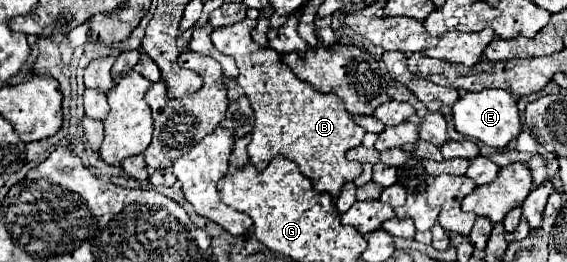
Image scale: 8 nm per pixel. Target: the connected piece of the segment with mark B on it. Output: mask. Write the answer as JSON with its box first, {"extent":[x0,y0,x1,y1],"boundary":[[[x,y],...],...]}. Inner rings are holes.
{"extent":[210,17,366,197],"boundary":[[[246,17],[234,25],[218,27],[210,35],[218,51],[236,59],[240,69],[236,81],[246,91],[256,115],[252,141],[248,145],[250,163],[262,171],[274,157],[282,155],[294,161],[300,171],[312,179],[314,189],[338,197],[340,187],[362,173],[362,165],[358,161],[348,161],[346,151],[358,147],[366,131],[352,121],[352,115],[344,109],[340,97],[316,91],[310,83],[300,81],[274,49],[258,47],[250,37],[254,27],[256,21]]]}

